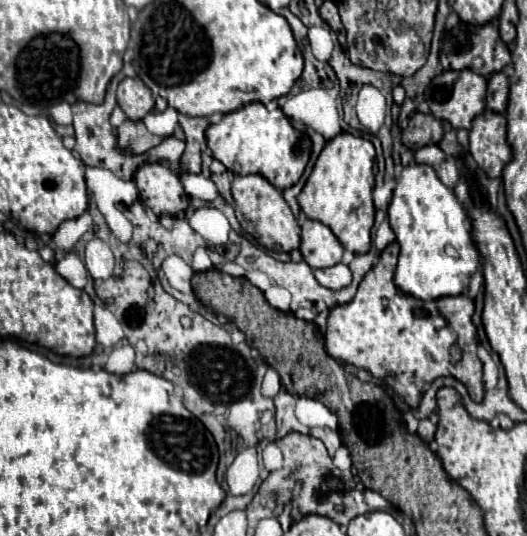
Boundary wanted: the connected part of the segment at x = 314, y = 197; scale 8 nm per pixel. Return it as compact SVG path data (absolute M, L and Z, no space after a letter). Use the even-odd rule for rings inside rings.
M340 133L326 141L298 203L308 219L322 221L332 227L332 233L352 253L366 253L370 249L370 231L374 225L374 145L368 139L352 133Z

